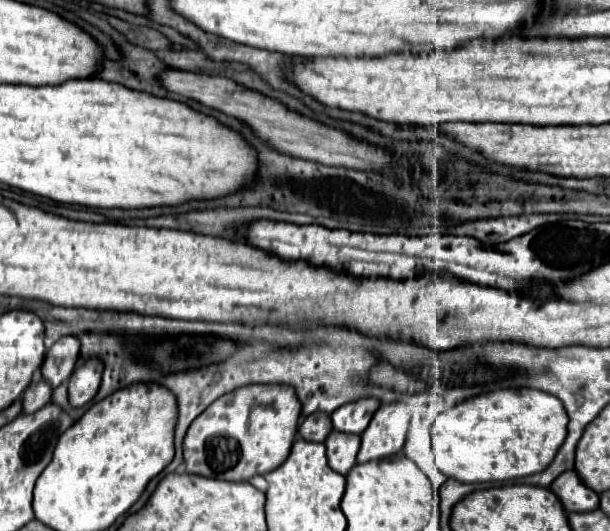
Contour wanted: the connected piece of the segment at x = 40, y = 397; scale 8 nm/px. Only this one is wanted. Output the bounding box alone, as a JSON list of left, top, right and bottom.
[22,378,52,414]

